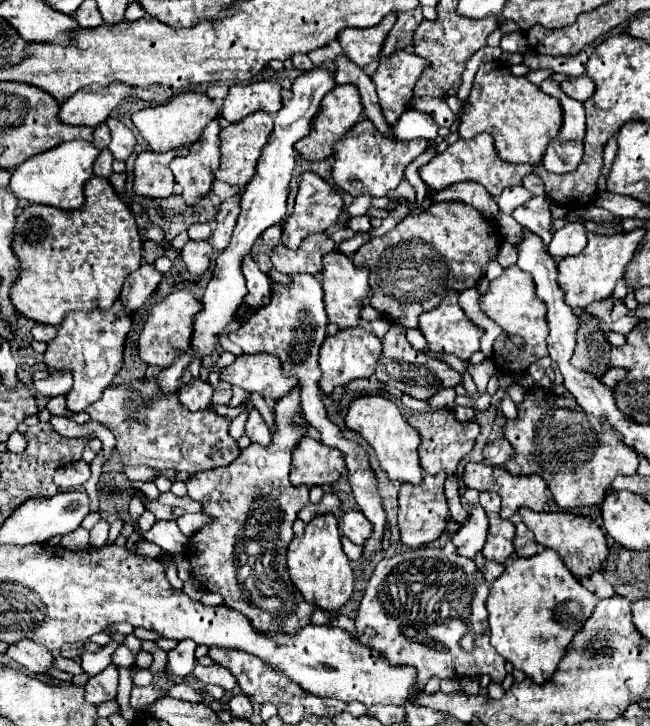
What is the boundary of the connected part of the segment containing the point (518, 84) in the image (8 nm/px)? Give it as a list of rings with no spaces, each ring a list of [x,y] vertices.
[[[488,61],[476,71],[472,93],[460,111],[458,133],[462,139],[472,139],[486,131],[494,137],[496,151],[504,161],[536,165],[542,161],[548,143],[558,135],[560,123],[562,107],[558,99],[542,93],[526,77],[512,75],[502,61]]]

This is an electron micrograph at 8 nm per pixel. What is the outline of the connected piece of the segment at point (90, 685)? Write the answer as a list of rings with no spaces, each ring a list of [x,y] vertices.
[[[114,663],[108,665],[102,673],[90,677],[88,683],[84,685],[84,689],[86,689],[86,699],[92,705],[100,705],[100,703],[116,699],[116,693],[118,693],[118,667]]]

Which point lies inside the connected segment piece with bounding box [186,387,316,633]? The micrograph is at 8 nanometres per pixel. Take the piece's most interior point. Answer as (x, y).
(242, 555)

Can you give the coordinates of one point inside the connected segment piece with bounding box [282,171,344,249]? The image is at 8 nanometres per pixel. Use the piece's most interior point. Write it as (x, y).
(318, 204)

